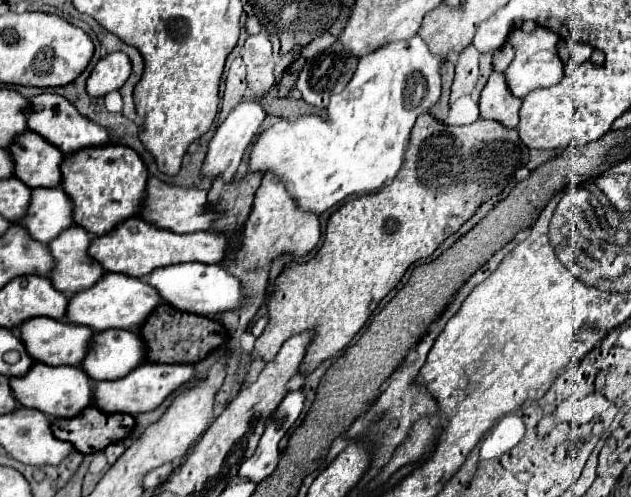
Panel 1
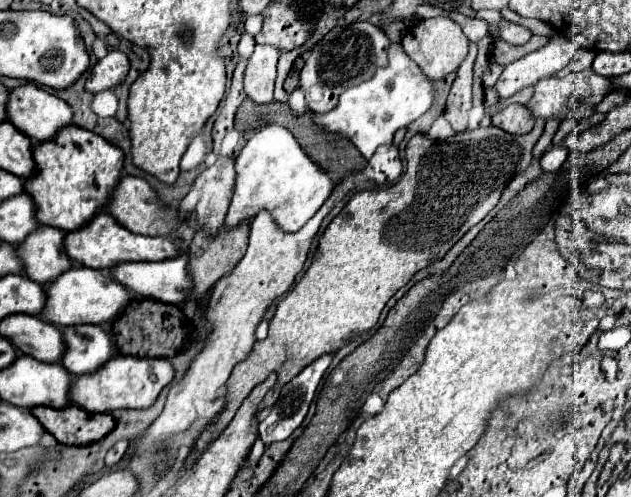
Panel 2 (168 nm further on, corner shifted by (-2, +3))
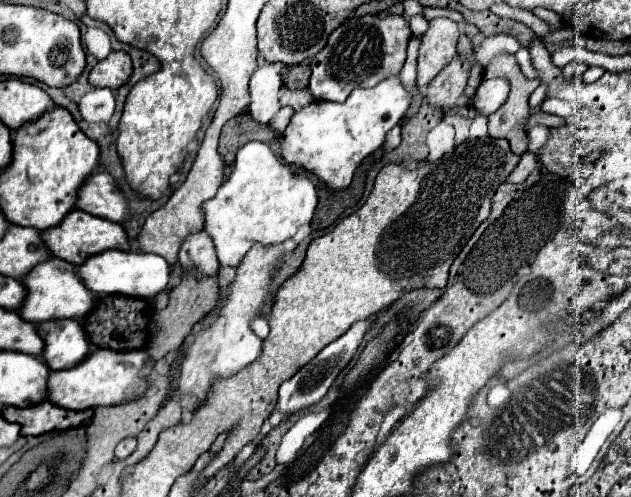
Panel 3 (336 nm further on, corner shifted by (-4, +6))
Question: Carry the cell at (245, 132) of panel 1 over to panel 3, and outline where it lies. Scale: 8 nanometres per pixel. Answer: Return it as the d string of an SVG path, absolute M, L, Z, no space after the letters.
M199 230L189 234L179 250L179 262L183 270L197 268L201 274L217 274L219 272L219 260L215 254L215 246L207 230Z

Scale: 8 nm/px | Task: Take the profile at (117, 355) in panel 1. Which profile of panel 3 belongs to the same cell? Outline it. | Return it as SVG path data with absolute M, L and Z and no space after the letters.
M49 320L49 324L37 324L37 328L45 336L43 358L53 370L75 368L91 352L89 334L79 320Z

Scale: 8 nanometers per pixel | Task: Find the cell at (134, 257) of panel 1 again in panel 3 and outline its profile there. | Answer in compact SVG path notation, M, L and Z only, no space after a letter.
M73 210L67 216L67 220L63 220L57 228L45 230L45 244L49 244L53 256L57 256L61 260L67 260L67 262L71 262L75 266L81 266L89 256L111 250L111 248L125 250L125 252L131 250L127 232L125 232L125 228L121 224L105 220L105 218L91 216L91 214L83 212L83 210Z

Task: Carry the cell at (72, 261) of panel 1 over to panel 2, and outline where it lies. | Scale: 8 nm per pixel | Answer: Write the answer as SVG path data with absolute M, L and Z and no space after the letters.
M39 227L33 235L19 243L19 255L23 255L25 275L35 283L49 283L61 273L73 267L73 261L63 249L65 233L55 227Z

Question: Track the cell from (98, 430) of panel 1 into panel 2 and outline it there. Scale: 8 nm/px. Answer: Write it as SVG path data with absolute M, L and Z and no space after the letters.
M77 405L63 407L63 411L55 411L51 407L33 407L31 413L39 419L39 423L43 423L47 433L65 445L87 445L101 441L115 427L111 415L87 413Z

